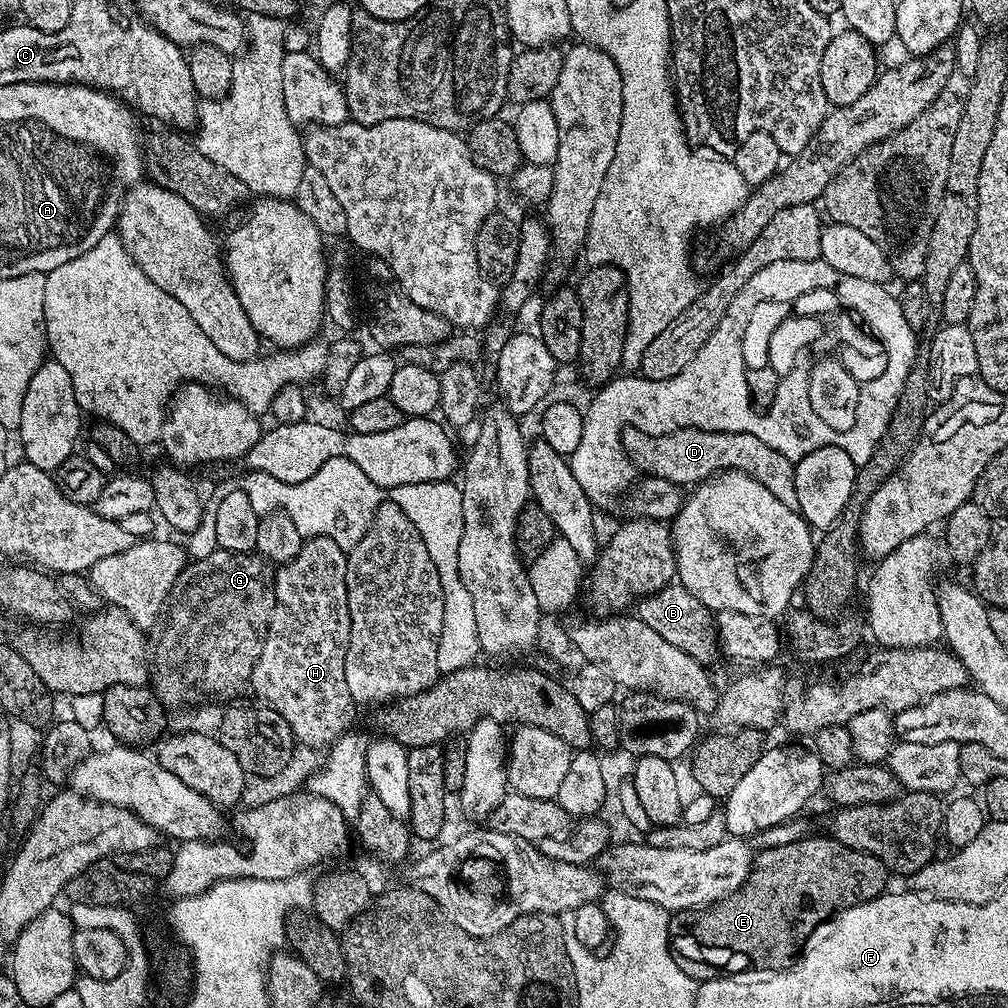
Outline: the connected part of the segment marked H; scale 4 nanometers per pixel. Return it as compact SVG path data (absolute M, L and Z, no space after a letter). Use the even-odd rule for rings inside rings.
M314 536L303 541L301 549L292 561L281 564L275 569L276 605L272 611L270 626L266 634L266 642L262 646L262 654L254 666L250 681L250 688L253 688L253 690L264 699L261 701L263 701L267 707L275 710L282 718L286 718L288 728L292 731L295 743L315 750L321 750L321 748L323 748L323 750L327 749L353 727L351 724L354 705L352 703L350 690L346 686L346 650L350 646L350 610L348 609L348 599L346 598L347 561L348 553L342 546L338 546L338 542L334 542L325 536Z

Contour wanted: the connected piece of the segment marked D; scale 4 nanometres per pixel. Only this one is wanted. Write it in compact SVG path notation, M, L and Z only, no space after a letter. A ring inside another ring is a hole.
M627 427L624 429L622 447L625 457L639 471L641 468L641 473L666 478L666 482L695 486L709 480L717 472L745 472L750 478L762 482L762 486L766 486L766 490L770 490L778 502L798 509L798 494L794 490L795 463L778 450L766 446L762 438L754 438L754 434L711 432L701 428L677 428L667 434L653 434Z

